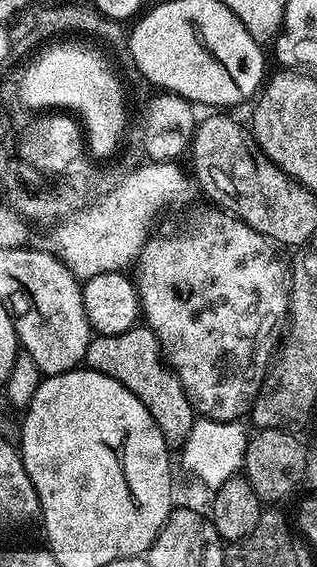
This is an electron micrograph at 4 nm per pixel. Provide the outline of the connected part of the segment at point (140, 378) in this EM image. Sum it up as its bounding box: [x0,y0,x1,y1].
[83,326,195,446]

